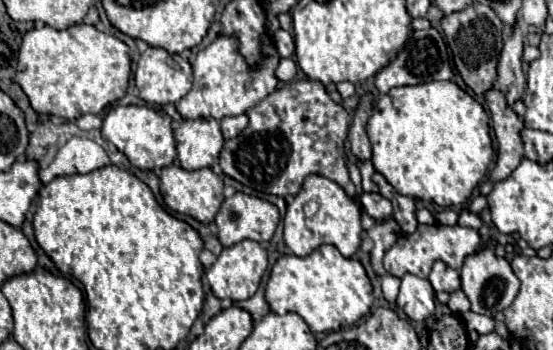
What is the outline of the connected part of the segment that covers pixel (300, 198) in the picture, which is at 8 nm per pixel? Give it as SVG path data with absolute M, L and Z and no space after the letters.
M308 175L300 193L290 199L286 217L283 218L283 240L288 249L298 257L306 257L320 245L330 243L336 245L344 257L352 257L360 247L360 235L360 207L356 201L350 199L346 191L332 179L326 179L322 175Z

